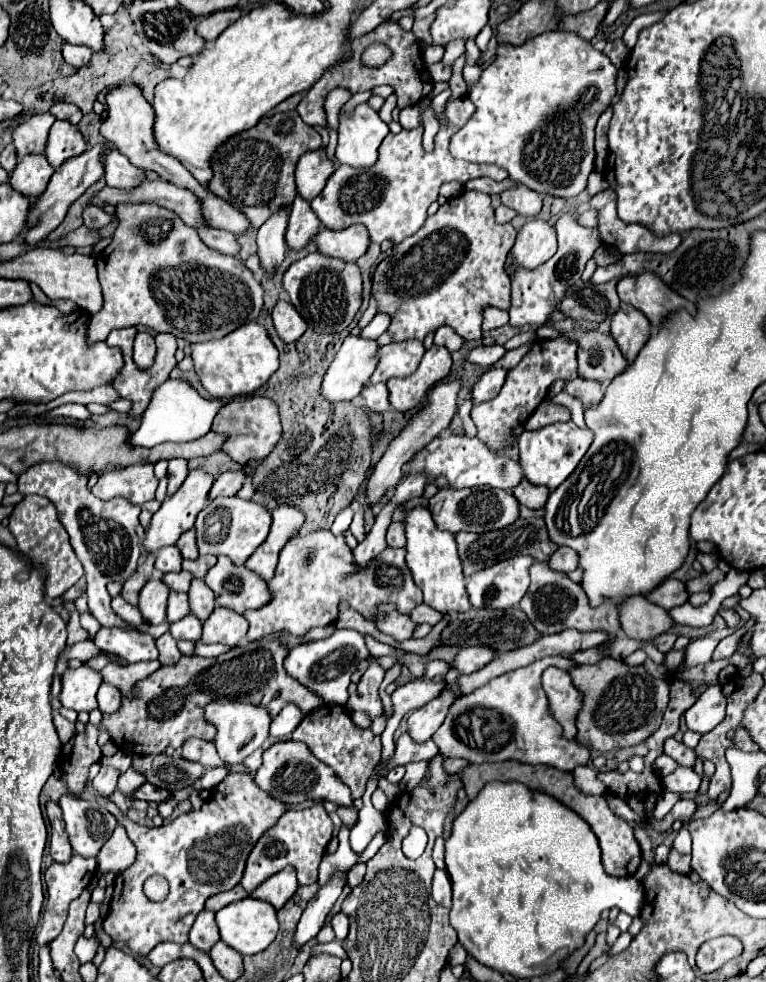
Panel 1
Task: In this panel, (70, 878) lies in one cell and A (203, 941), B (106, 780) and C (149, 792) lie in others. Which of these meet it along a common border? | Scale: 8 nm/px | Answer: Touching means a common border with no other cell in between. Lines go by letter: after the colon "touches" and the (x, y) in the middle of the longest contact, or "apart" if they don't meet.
A: apart
B: apart
C: apart

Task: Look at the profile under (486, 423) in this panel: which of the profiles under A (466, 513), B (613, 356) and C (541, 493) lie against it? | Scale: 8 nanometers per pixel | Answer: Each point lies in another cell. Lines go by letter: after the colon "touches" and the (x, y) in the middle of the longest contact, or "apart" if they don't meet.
A: apart
B: touches (576, 351)
C: apart

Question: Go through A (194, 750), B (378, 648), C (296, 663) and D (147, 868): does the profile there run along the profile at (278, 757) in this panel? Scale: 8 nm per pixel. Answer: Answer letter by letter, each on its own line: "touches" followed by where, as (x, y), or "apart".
A: apart
B: apart
C: apart
D: touches (268, 793)

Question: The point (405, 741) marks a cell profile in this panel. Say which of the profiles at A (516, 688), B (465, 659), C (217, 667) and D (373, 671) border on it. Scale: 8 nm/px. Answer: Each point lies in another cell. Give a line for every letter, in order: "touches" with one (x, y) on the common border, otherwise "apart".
A: touches (435, 745)
B: apart
C: apart
D: apart

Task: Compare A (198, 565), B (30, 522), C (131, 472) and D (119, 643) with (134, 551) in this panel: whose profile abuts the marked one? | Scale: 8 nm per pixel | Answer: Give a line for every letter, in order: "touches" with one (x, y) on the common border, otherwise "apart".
A: apart
B: touches (59, 521)
C: touches (114, 497)
D: touches (117, 626)

